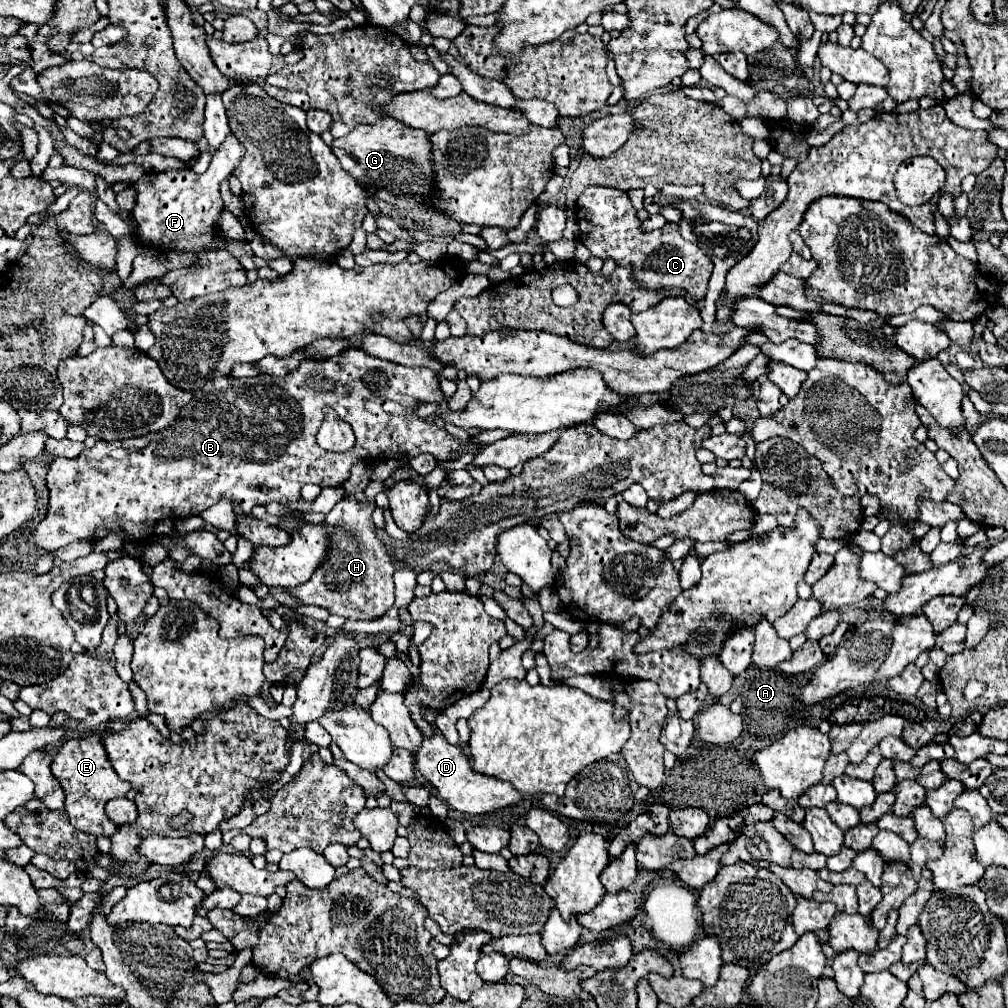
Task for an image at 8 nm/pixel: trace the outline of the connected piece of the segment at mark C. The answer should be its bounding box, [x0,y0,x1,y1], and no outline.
[576,187,712,301]

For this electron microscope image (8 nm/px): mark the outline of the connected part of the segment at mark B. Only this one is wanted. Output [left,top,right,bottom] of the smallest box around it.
[32,349,478,549]

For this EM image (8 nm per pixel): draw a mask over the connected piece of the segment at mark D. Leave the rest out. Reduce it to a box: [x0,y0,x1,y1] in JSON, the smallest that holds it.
[414,723,524,815]

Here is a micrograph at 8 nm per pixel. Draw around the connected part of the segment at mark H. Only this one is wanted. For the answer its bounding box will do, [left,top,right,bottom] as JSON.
[290,493,396,619]

